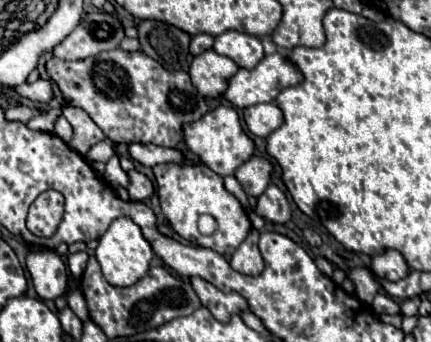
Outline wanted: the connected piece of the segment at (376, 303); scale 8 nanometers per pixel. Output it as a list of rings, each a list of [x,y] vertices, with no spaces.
[[[378,293],[378,295],[374,297],[374,301],[372,301],[372,309],[374,309],[376,313],[402,315],[402,313],[400,313],[400,303],[394,301],[394,299],[390,299],[390,297],[384,295],[384,293]]]

